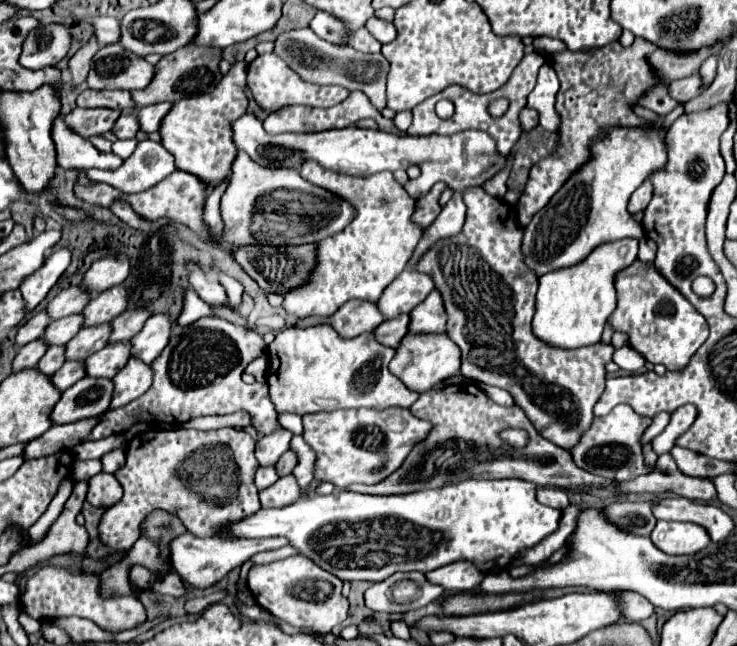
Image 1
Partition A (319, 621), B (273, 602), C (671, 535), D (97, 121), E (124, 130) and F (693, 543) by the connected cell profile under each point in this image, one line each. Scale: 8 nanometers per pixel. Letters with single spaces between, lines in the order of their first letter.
A B
C F
D
E

